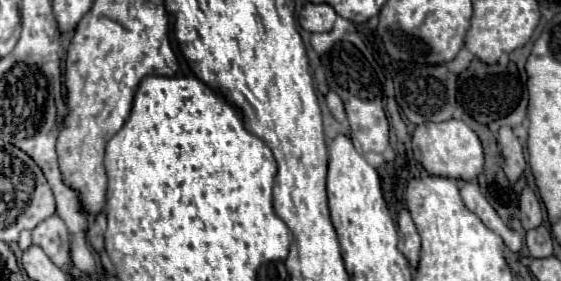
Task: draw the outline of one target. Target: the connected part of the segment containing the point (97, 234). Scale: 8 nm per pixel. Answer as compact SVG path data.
M100 213L88 229L88 243L92 245L94 251L102 251L104 249L104 231L106 231L106 217L104 213Z

